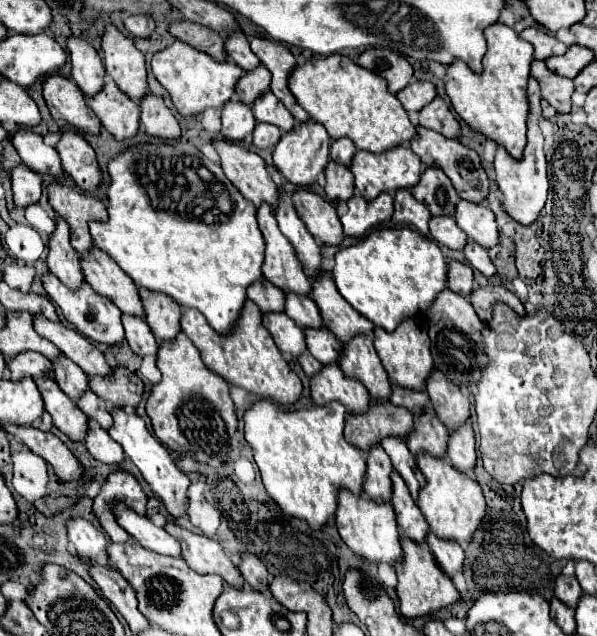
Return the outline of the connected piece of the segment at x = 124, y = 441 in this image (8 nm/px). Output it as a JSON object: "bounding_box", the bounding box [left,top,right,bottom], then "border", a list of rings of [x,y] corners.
{"bounding_box":[108,408,190,518],"border":[[[110,408],[110,414],[114,418],[114,424],[112,428],[108,430],[110,438],[116,440],[126,456],[136,464],[136,468],[142,472],[144,480],[148,482],[148,486],[152,488],[154,496],[160,498],[160,502],[166,506],[168,514],[172,518],[182,518],[188,514],[188,486],[190,486],[190,480],[188,476],[174,464],[174,460],[170,458],[170,452],[166,450],[166,446],[162,446],[158,442],[158,438],[154,438],[144,420],[136,414],[136,412],[126,412],[124,408]]]}

